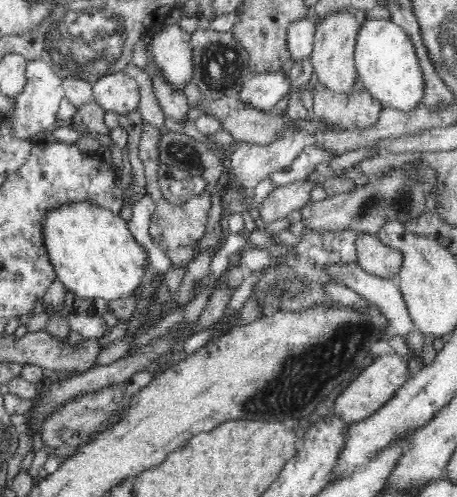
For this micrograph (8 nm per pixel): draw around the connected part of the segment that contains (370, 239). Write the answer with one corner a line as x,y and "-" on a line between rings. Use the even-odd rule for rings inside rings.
358,232
355,248
357,264
369,274
391,279
400,269
402,255
383,244
377,234

